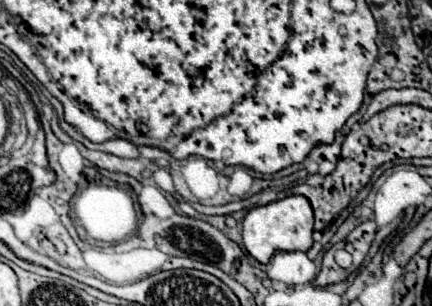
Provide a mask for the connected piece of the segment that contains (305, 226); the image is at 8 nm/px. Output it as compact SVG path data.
M288 196L278 202L252 208L244 218L244 232L242 232L244 248L260 264L268 264L268 260L276 250L306 252L312 246L312 224L314 224L312 206L304 196Z

